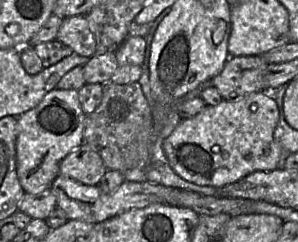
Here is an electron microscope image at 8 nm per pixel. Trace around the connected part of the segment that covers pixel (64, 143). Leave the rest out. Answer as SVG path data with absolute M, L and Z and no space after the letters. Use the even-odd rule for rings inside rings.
M55 88L40 103L17 118L16 170L21 187L27 194L49 188L59 175L59 164L83 143L85 117L76 90Z

